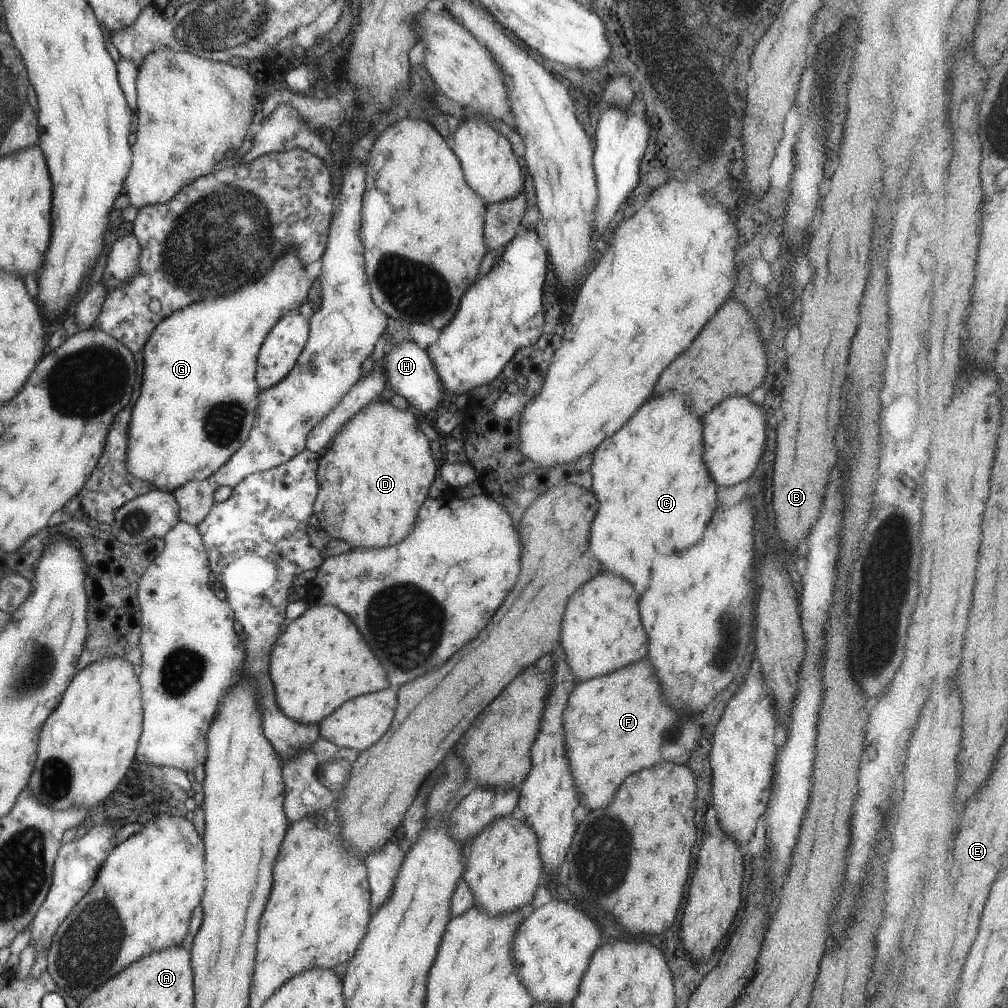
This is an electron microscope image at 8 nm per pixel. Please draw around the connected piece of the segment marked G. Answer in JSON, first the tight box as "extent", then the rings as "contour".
{"extent":[125,251,313,492],"contour":[[[285,251],[277,256],[276,261],[267,270],[260,274],[256,279],[251,279],[242,284],[235,292],[225,294],[225,296],[217,296],[217,298],[207,298],[207,300],[199,300],[195,304],[189,304],[177,312],[173,312],[171,316],[163,318],[161,322],[153,328],[149,339],[142,347],[142,376],[140,381],[140,392],[132,404],[130,420],[127,428],[127,451],[125,467],[127,473],[133,476],[135,480],[151,484],[154,489],[164,492],[172,492],[175,488],[188,483],[191,480],[201,480],[213,474],[226,460],[243,444],[247,438],[248,432],[251,430],[252,422],[256,417],[256,408],[258,405],[258,389],[255,382],[256,356],[269,329],[283,316],[285,313],[296,312],[298,306],[307,300],[307,290],[311,286],[313,280],[307,277],[305,266],[297,258],[295,251]]]}

